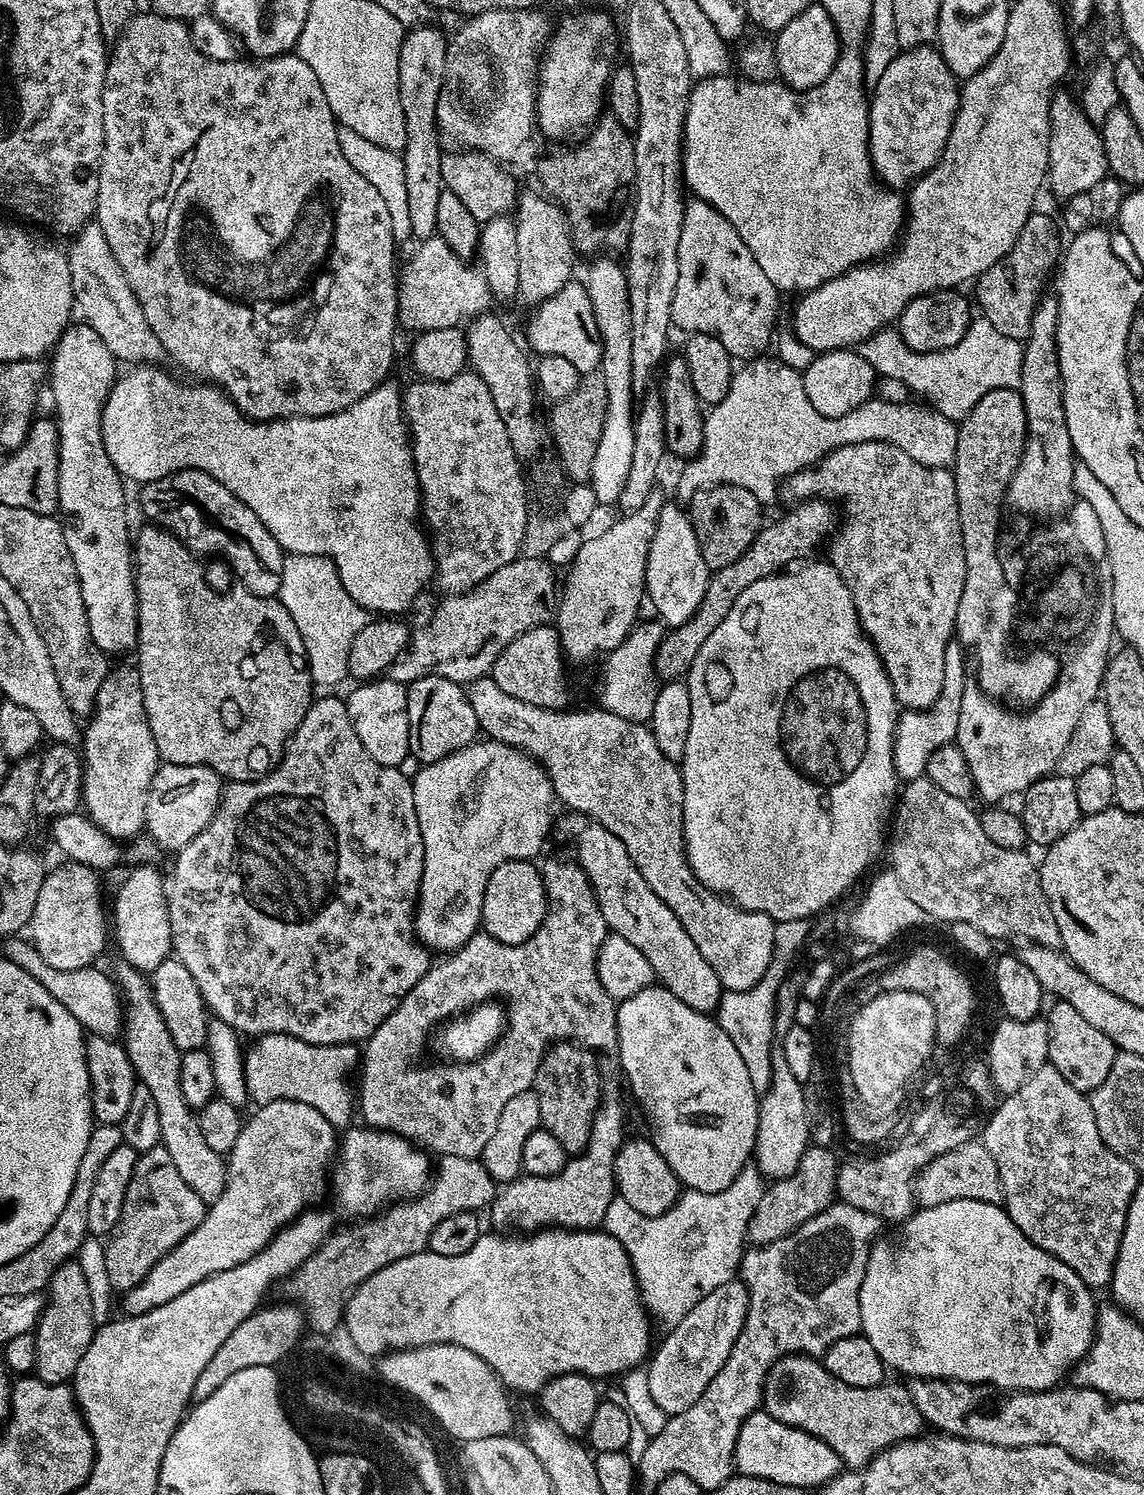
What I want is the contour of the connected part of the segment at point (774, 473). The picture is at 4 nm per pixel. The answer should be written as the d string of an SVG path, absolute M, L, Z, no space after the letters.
M761 356L757 357L751 361L747 361L744 365L741 365L732 375L730 390L727 392L726 397L723 398L722 402L713 405L709 412L705 415L704 430L703 430L703 450L696 457L689 459L685 464L687 464L684 470L679 474L678 480L676 482L676 496L675 499L682 504L691 503L692 498L699 491L707 490L713 488L713 486L720 485L734 485L740 486L740 488L746 488L750 490L761 504L768 504L772 501L781 485L782 481L785 481L792 476L794 473L799 472L803 468L811 467L826 453L832 452L834 449L840 449L842 446L846 445L858 445L859 442L870 442L870 441L885 441L888 444L893 444L898 446L898 450L906 450L906 454L910 454L910 458L914 458L914 462L922 462L922 466L927 468L946 468L951 469L956 462L956 447L958 446L958 434L960 429L958 427L957 421L946 418L940 412L937 412L935 408L929 406L927 403L919 402L916 400L909 400L906 403L898 402L884 402L882 399L878 399L875 396L866 400L858 408L854 408L844 414L844 416L838 416L838 418L828 418L824 415L818 413L811 404L808 396L806 395L806 390L804 390L803 378L801 371L797 368L792 368L786 366L779 360L776 356Z

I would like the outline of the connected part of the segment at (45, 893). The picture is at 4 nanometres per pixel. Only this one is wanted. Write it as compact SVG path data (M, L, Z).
M64 862L61 868L53 872L51 869L45 875L30 923L30 939L38 954L42 954L42 962L46 962L46 966L54 970L82 970L97 963L104 939L109 939L110 932L106 927L106 904L100 901L100 880L96 876L99 876L97 869L75 862Z

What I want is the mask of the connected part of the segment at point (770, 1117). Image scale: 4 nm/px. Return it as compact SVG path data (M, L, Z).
M773 1051L772 1066L772 1081L759 1097L760 1113L754 1153L755 1167L769 1181L781 1180L794 1174L794 1170L798 1170L798 1162L802 1162L802 1154L810 1146L808 1103L804 1097L804 1084L790 1072L782 1051Z

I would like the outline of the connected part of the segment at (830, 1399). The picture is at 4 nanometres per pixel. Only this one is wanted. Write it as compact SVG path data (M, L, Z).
M803 1354L781 1356L772 1363L764 1379L762 1408L786 1426L801 1428L806 1434L817 1436L822 1442L828 1443L838 1454L843 1467L848 1470L865 1468L874 1457L892 1444L921 1435L926 1424L918 1412L918 1406L914 1404L914 1398L910 1398L903 1383L885 1382L873 1388L846 1386L846 1382L838 1382L838 1378L834 1378L834 1374L830 1374L830 1370L826 1370L819 1359Z

